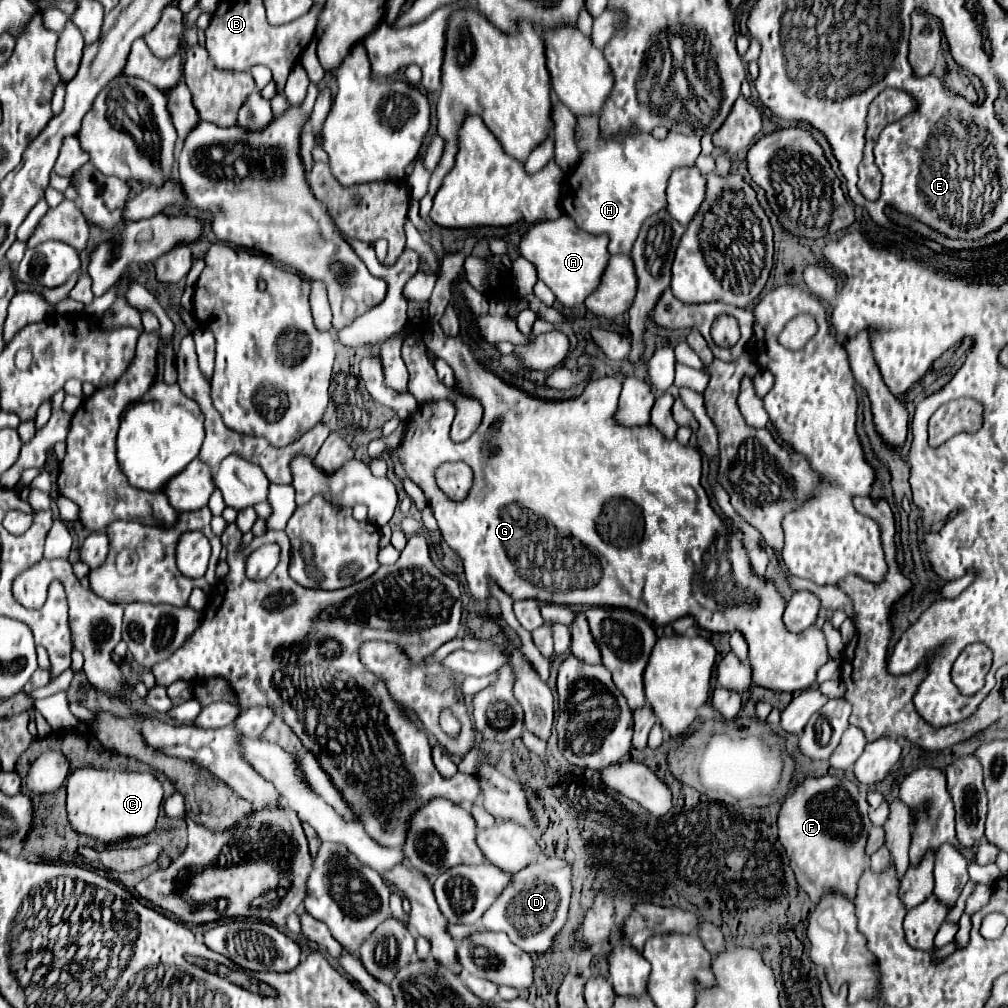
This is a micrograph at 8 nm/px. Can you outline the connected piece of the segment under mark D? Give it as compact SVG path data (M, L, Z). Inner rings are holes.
M545 859L543 863L533 863L513 875L513 881L503 891L503 895L489 907L483 915L481 925L491 931L503 931L513 945L521 947L525 953L547 953L559 931L567 923L569 901L571 901L571 865L565 859Z

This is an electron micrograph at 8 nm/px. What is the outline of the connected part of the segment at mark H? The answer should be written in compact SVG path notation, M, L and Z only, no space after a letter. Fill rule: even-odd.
M597 115L577 117L577 145L581 159L565 179L565 213L587 233L607 233L611 255L631 253L641 223L665 209L665 189L673 169L693 167L701 153L697 135L681 135L677 131L671 131L663 141L651 133L619 135L611 141L601 141Z

